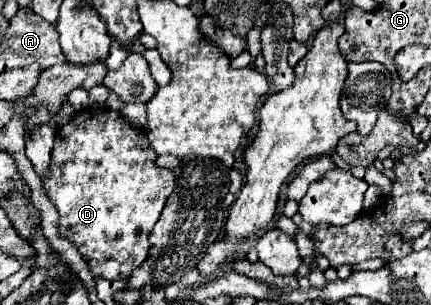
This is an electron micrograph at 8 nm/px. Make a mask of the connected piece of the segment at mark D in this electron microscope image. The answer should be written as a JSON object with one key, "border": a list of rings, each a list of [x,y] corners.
{"border":[[[84,88],[72,90],[68,94],[68,104],[72,104],[78,112],[66,126],[56,130],[52,160],[48,168],[50,176],[42,178],[42,188],[60,212],[60,236],[76,244],[82,256],[92,258],[88,260],[92,274],[104,276],[106,280],[124,280],[134,268],[138,268],[146,260],[150,248],[148,234],[158,222],[162,208],[170,192],[174,190],[176,178],[172,170],[154,166],[156,154],[146,140],[146,132],[142,128],[132,126],[118,110],[110,110],[104,106],[88,106],[88,90]]]}

